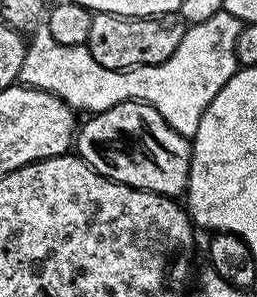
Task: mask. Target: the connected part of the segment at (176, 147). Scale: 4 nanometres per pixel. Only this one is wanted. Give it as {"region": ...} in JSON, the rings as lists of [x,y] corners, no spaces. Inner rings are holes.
{"region":[[[122,102],[108,110],[101,110],[90,115],[87,123],[78,127],[73,143],[73,150],[78,157],[89,164],[101,176],[138,190],[148,190],[163,194],[166,198],[178,199],[187,189],[191,171],[191,142],[181,136],[167,123],[165,116],[157,112],[147,102]]]}

